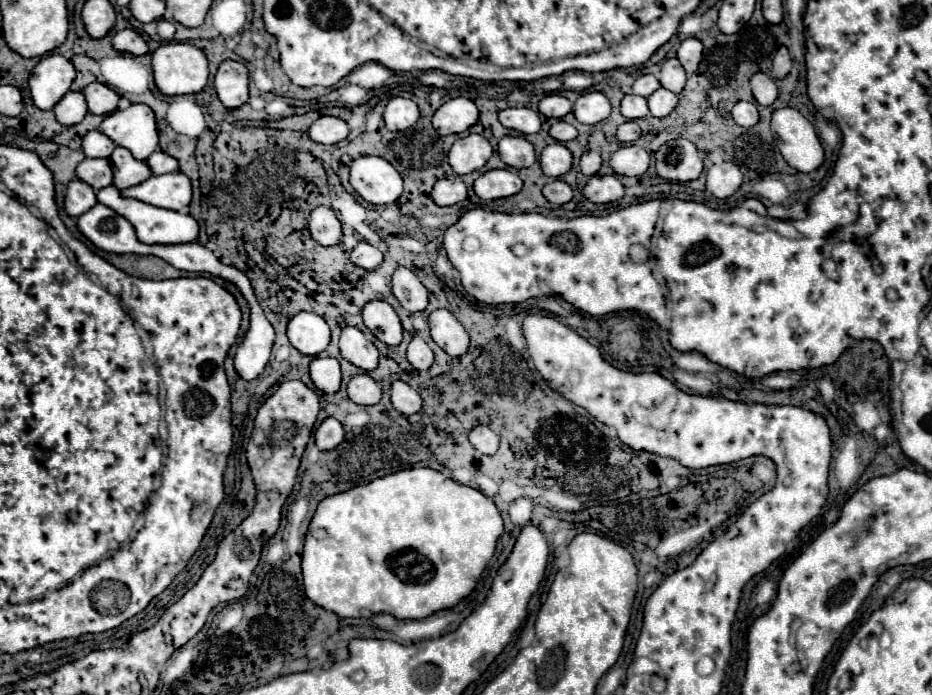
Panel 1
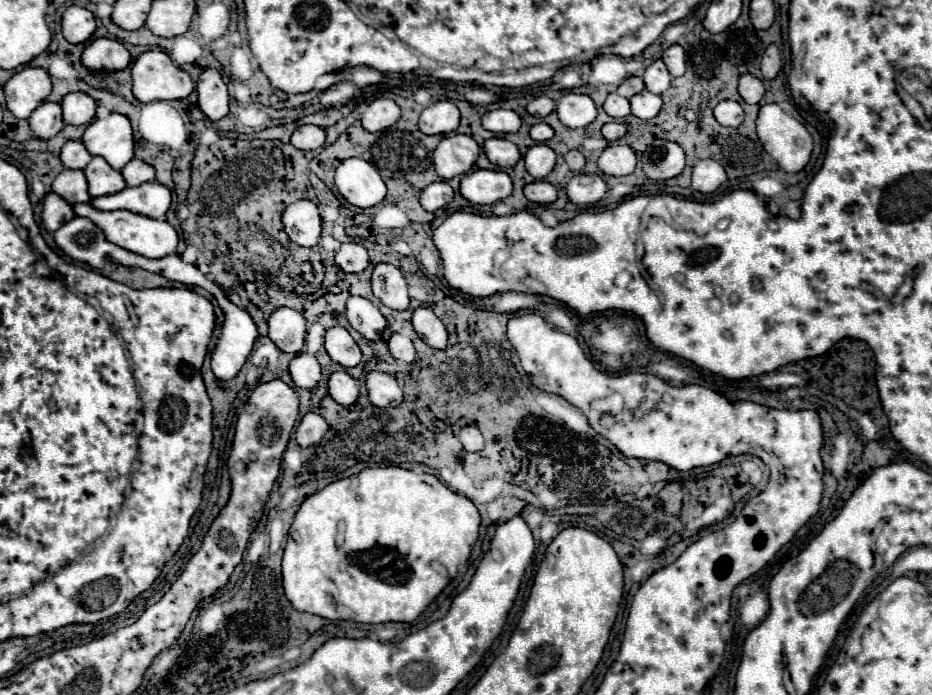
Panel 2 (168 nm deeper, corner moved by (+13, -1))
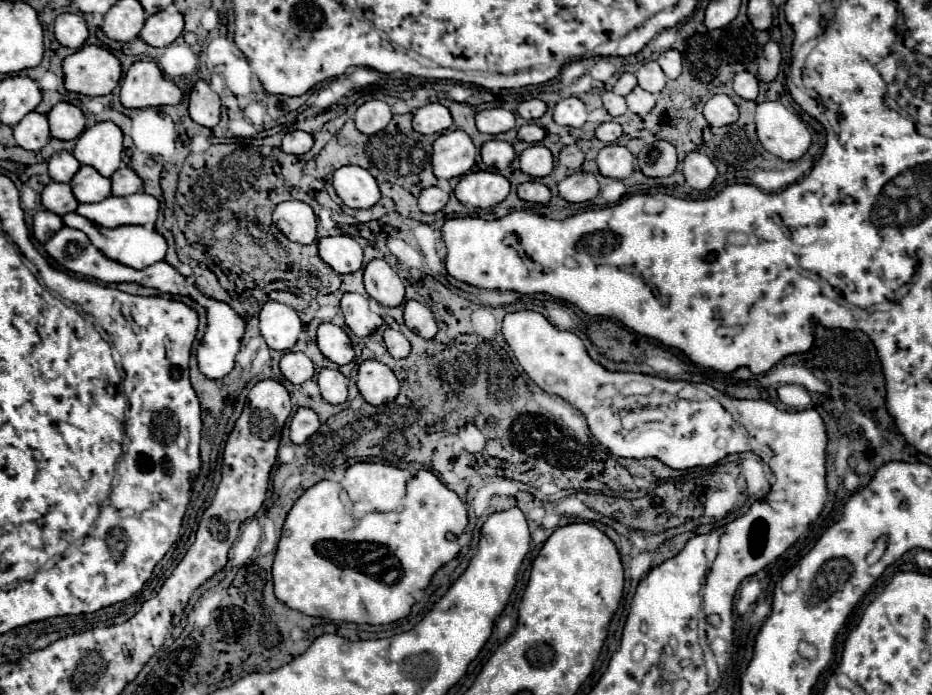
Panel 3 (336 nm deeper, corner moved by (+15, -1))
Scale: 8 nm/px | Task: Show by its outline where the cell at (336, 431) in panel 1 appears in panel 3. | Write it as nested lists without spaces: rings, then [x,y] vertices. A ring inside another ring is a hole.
[[[299,408],[297,414],[291,418],[291,424],[289,424],[291,442],[293,444],[307,442],[309,436],[313,436],[319,430],[319,426],[321,426],[321,422],[311,408]]]

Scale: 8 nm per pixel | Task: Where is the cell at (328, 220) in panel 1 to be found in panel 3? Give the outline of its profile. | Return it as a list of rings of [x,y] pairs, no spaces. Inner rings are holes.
[[[299,200],[281,202],[273,212],[275,226],[297,244],[313,244],[317,240],[315,226],[317,218],[313,214],[313,208]]]

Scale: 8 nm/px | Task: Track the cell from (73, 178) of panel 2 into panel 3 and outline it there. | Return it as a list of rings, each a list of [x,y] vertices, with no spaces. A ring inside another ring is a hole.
[[[49,182],[41,194],[41,202],[45,208],[57,212],[59,216],[75,212],[79,206],[69,182]]]

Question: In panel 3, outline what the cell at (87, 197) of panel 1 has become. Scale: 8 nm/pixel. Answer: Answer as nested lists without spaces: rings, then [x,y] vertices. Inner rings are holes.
[[[39,210],[35,214],[35,222],[33,222],[33,236],[45,244],[49,240],[49,236],[53,236],[57,230],[63,228],[63,218],[51,210]]]

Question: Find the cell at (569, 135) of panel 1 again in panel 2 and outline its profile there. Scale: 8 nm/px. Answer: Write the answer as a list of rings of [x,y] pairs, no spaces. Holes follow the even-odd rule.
[[[539,122],[539,124],[531,126],[529,136],[531,136],[535,142],[547,142],[549,138],[553,138],[553,128],[547,126],[545,122]]]

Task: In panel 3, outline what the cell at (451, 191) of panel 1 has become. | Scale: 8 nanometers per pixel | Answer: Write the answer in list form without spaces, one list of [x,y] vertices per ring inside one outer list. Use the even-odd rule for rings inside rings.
[[[429,186],[419,196],[419,210],[421,212],[439,212],[449,202],[449,194],[443,192],[439,186]]]

